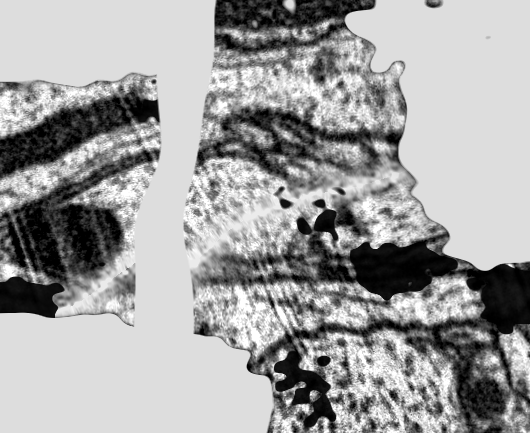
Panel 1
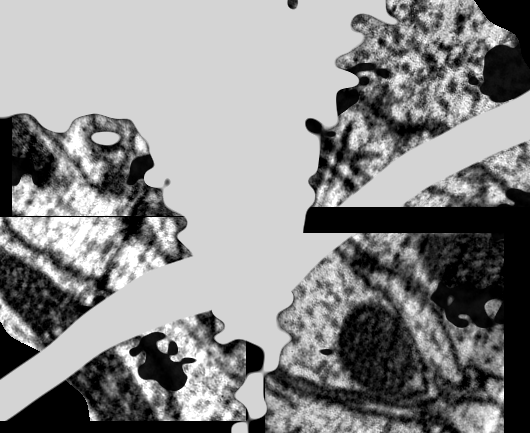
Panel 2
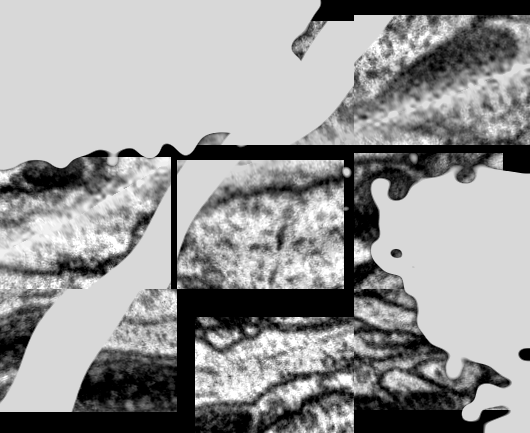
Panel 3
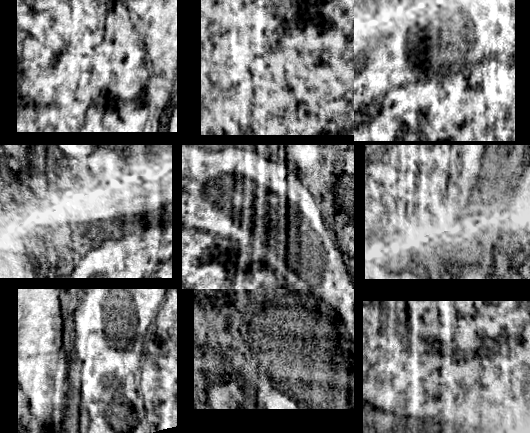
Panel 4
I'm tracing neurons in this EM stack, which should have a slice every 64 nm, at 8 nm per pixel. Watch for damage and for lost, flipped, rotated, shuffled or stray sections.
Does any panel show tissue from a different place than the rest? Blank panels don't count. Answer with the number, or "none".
4

